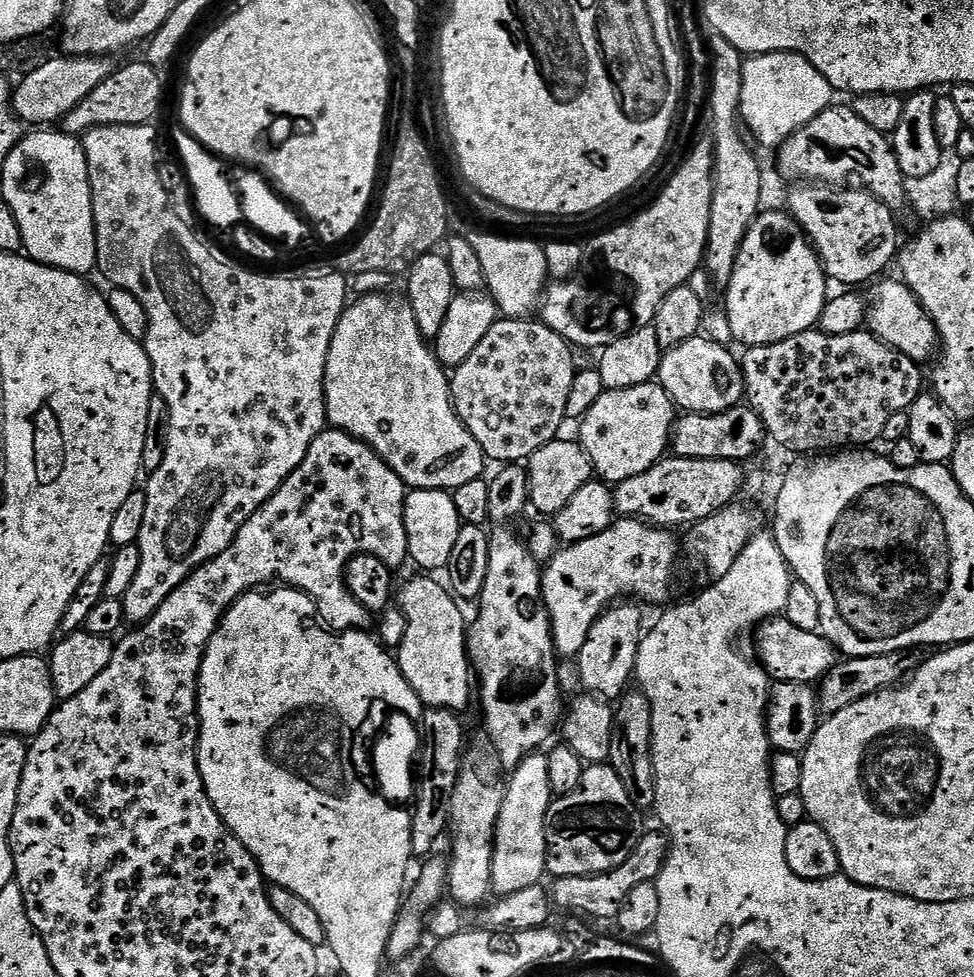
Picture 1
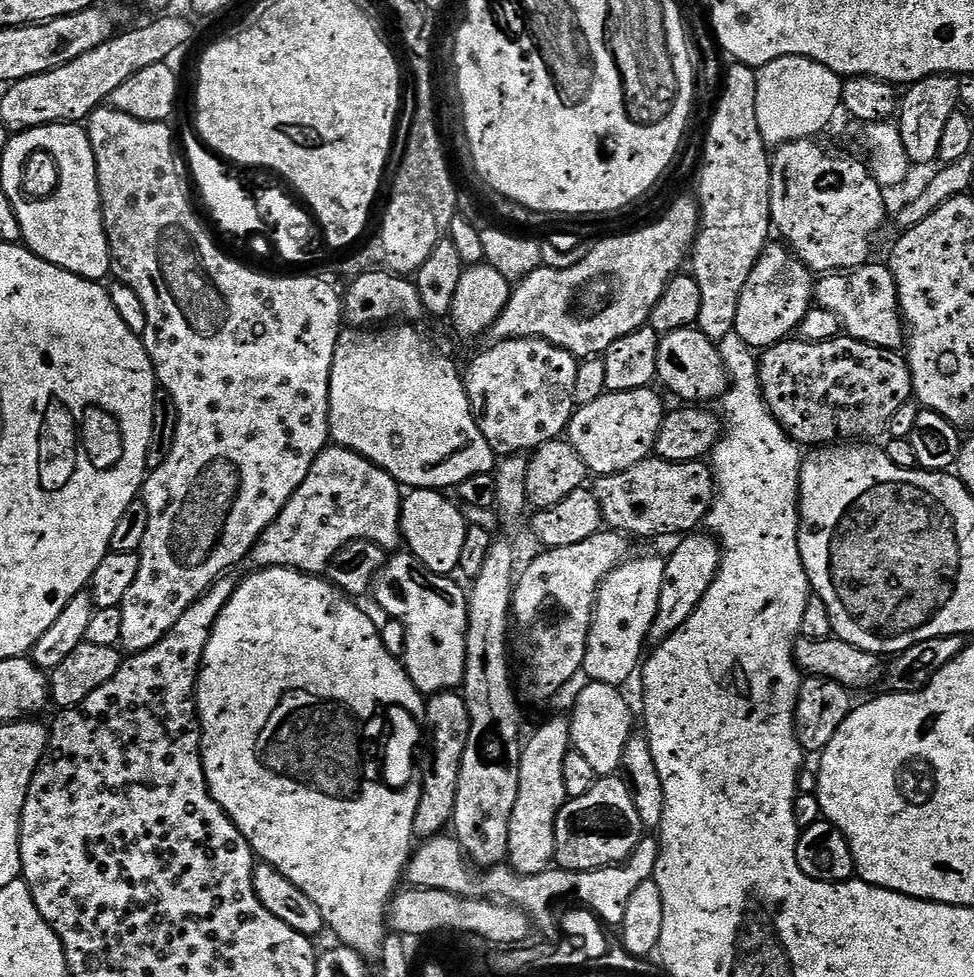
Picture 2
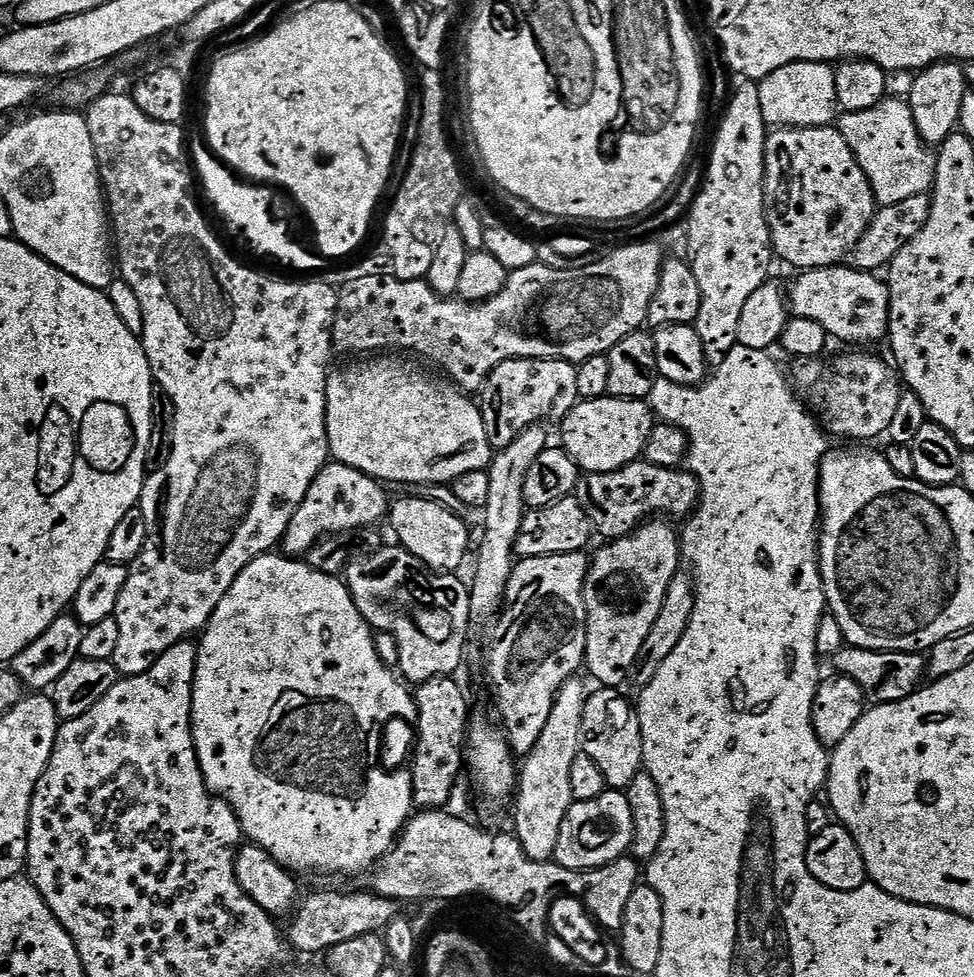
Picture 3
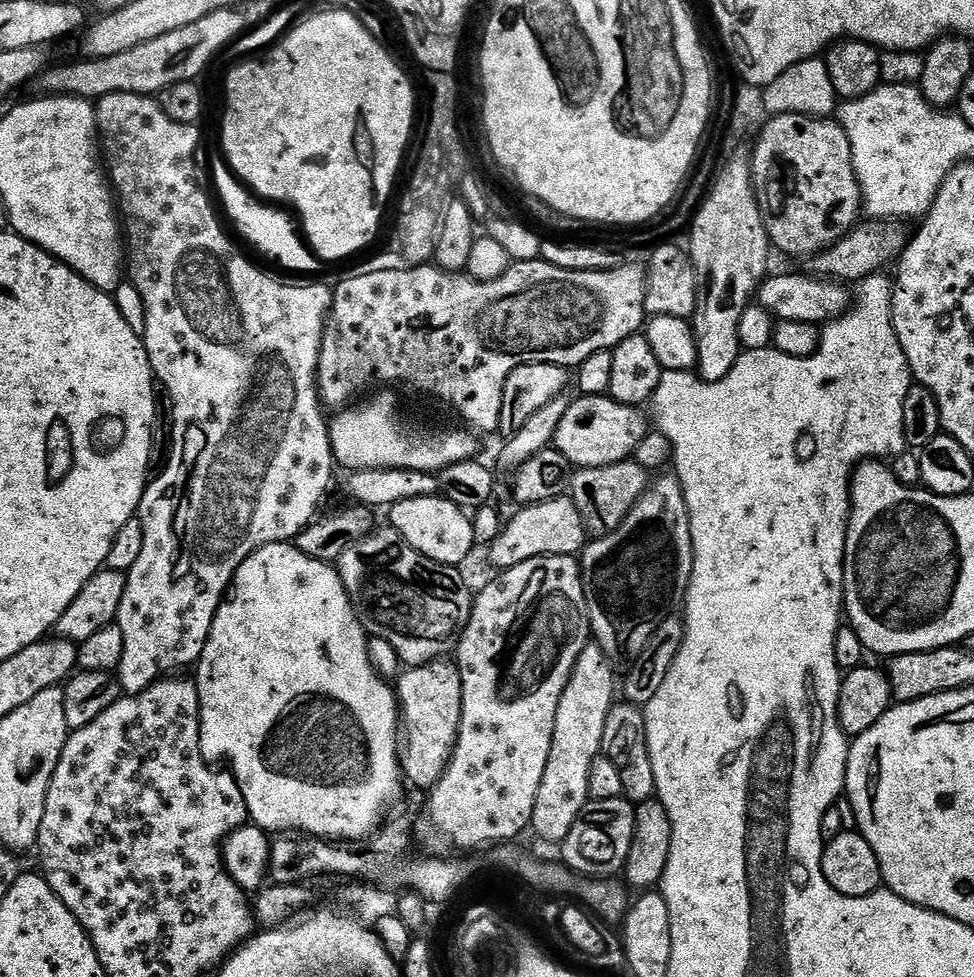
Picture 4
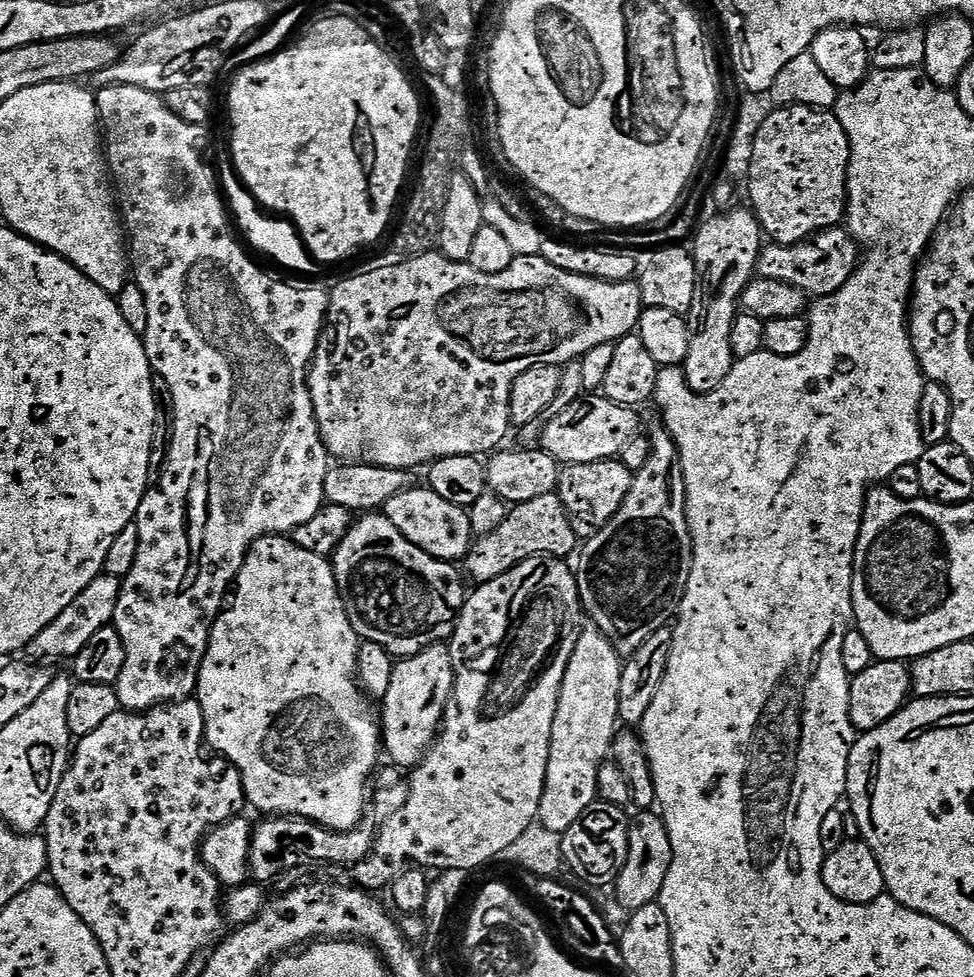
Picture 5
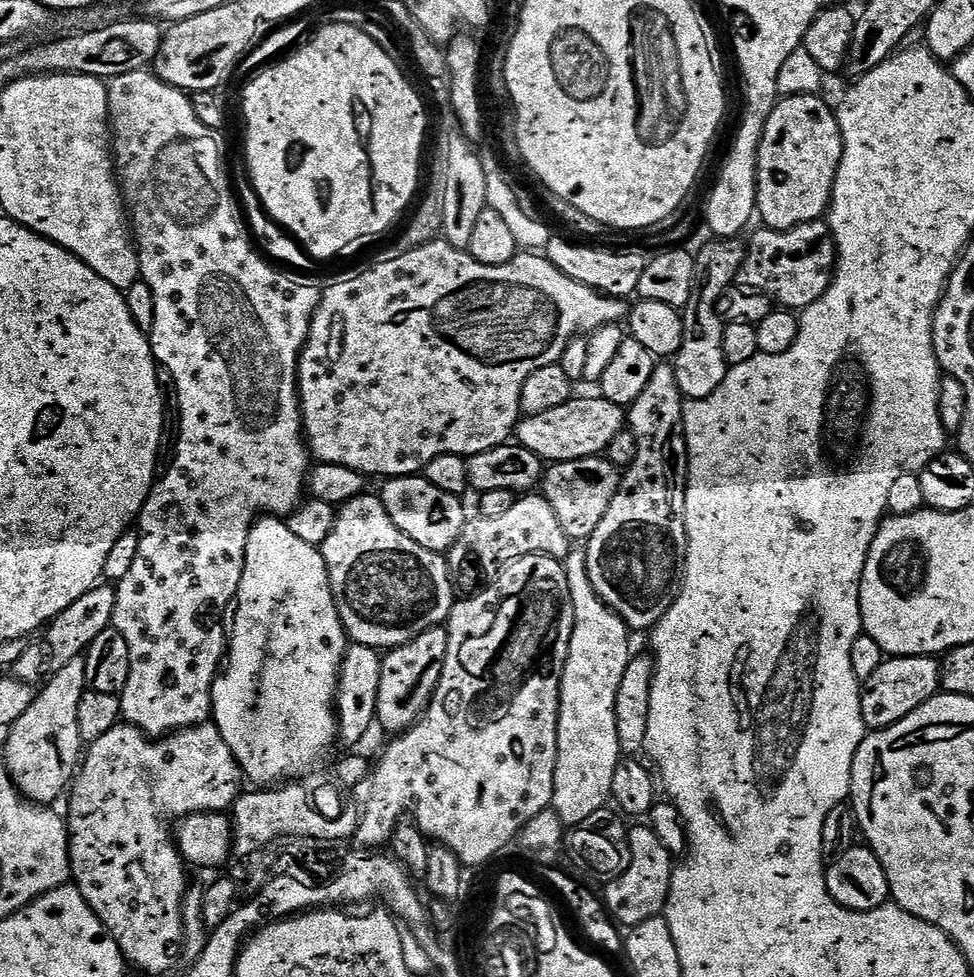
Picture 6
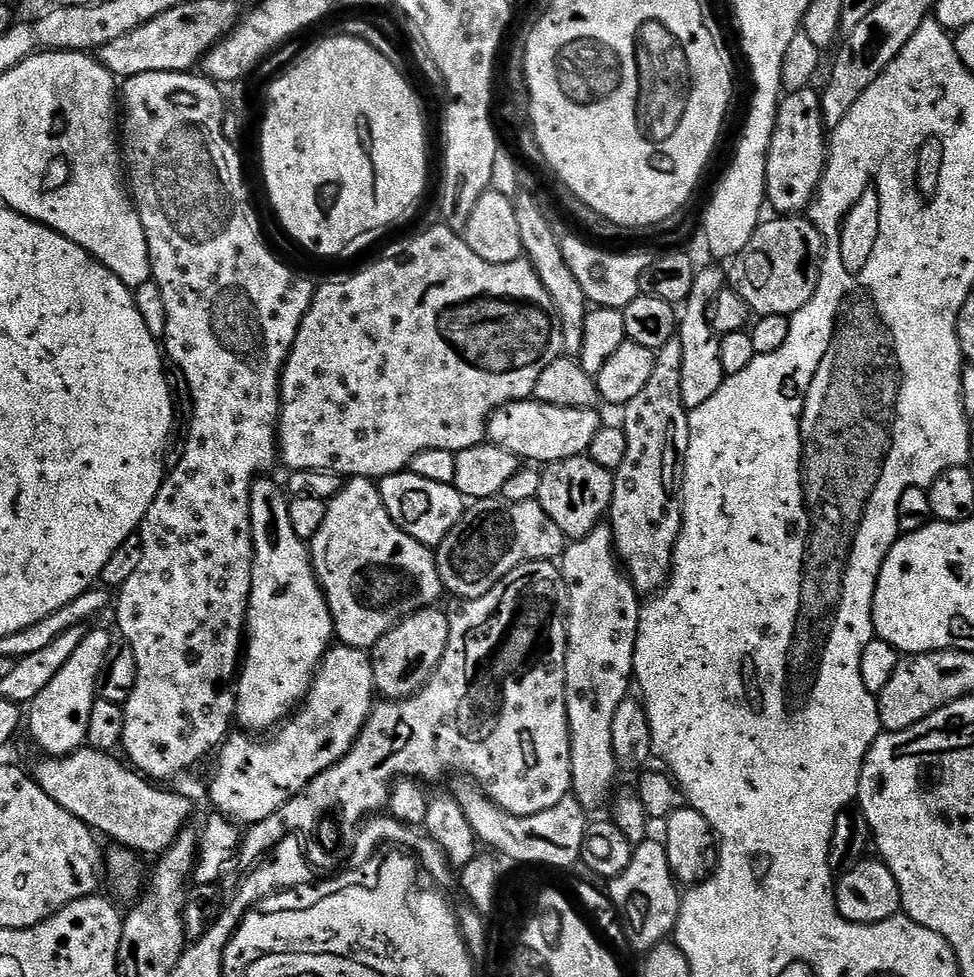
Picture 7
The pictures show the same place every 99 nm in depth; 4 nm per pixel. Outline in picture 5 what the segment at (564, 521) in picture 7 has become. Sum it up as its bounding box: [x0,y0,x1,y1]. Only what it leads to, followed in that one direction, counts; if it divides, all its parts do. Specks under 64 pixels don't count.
[558,458,633,542]

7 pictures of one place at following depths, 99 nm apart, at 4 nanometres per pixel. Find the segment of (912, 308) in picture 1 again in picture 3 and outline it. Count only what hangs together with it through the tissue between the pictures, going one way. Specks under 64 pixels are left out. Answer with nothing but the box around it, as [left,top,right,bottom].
[790,266,892,346]

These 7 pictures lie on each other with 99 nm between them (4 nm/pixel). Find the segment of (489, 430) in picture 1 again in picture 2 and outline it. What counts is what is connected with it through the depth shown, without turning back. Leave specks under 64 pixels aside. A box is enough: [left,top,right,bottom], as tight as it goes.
[463,340,578,458]

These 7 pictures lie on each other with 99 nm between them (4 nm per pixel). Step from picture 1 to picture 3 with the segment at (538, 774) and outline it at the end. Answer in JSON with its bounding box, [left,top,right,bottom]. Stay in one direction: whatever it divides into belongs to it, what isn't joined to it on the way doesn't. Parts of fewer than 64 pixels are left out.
[514,678,589,860]

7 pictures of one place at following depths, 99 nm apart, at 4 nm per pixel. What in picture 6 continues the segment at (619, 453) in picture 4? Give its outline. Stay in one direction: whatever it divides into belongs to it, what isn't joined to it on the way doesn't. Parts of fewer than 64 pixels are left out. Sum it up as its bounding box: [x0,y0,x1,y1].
[514,394,625,462]

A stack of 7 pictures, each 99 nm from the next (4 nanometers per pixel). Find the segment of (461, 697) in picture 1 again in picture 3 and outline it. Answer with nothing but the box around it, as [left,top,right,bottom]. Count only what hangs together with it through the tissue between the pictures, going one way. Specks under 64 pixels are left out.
[346,547,474,686]

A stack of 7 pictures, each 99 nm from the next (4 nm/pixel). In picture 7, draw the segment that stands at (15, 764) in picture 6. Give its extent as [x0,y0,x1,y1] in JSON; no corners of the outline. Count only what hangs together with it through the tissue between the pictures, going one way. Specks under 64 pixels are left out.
[26,628,114,757]

